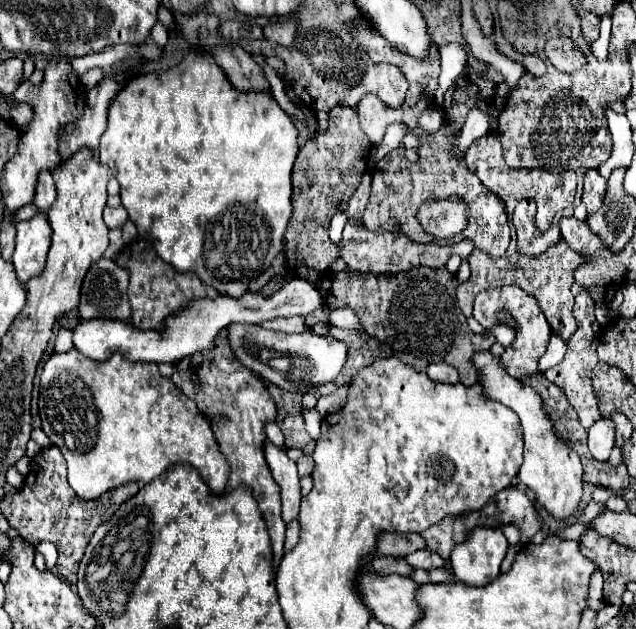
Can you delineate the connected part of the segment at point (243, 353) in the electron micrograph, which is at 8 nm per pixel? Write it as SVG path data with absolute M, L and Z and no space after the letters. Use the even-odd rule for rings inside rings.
M227 325L227 341L231 345L231 351L235 353L235 357L251 371L259 373L261 377L265 377L267 381L283 387L283 389L303 389L303 387L315 387L317 383L327 383L333 381L341 367L345 365L345 357L347 357L347 349L345 345L335 339L325 339L313 331L305 331L305 333L281 333L281 331L265 331L259 325ZM281 355L289 355L289 357L305 357L311 361L311 367L307 369L305 377L299 377L295 381L289 381L285 377L285 373L269 367L269 359L273 357L281 357Z

